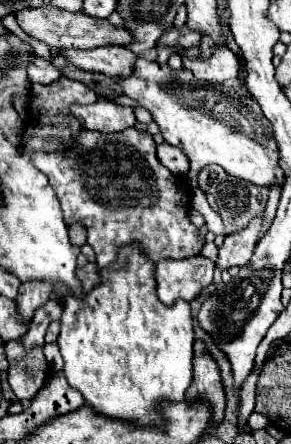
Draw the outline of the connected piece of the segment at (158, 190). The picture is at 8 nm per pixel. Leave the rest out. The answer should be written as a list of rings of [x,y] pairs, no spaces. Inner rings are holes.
[[[134,127],[110,135],[82,129],[72,149],[62,153],[32,153],[30,161],[50,179],[50,185],[62,205],[66,225],[80,223],[88,229],[88,245],[94,249],[96,263],[100,267],[114,263],[118,247],[126,243],[138,243],[152,261],[200,255],[204,237],[200,237],[200,229],[188,219],[188,193],[182,183],[158,161],[156,145],[150,133]]]

